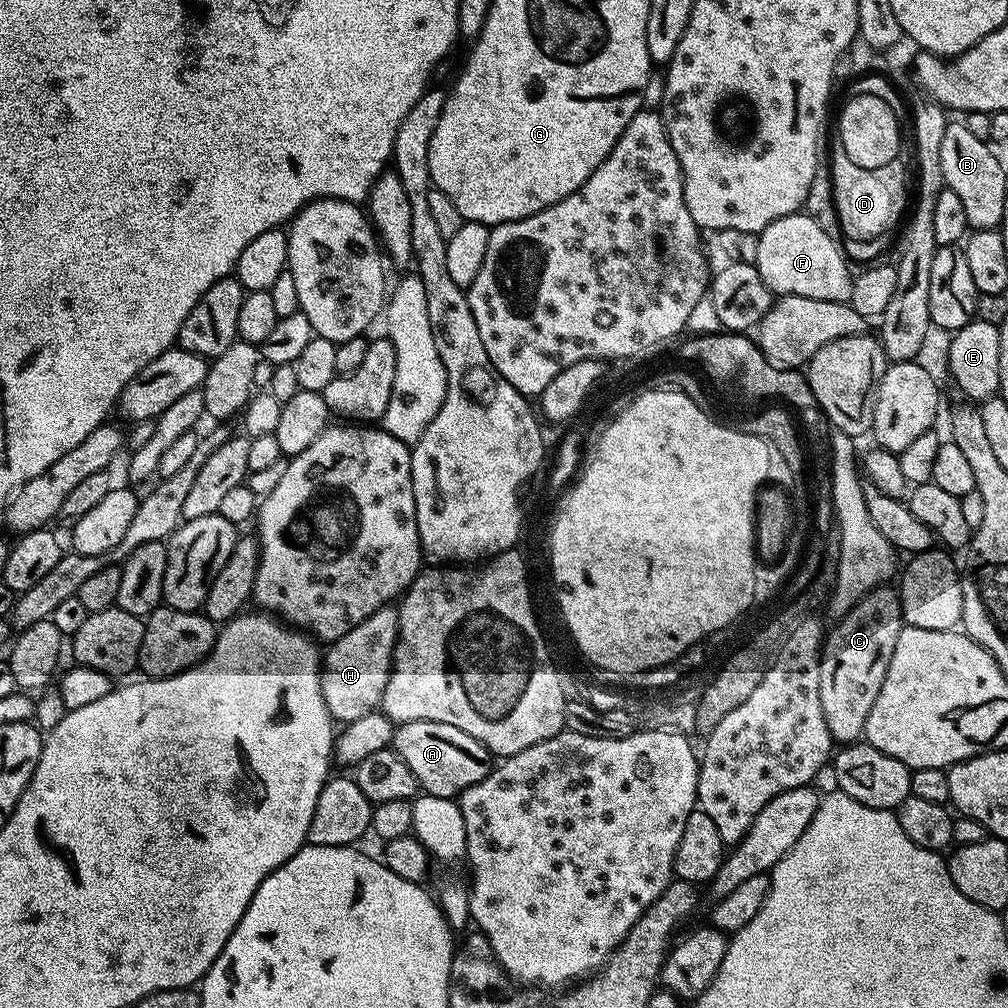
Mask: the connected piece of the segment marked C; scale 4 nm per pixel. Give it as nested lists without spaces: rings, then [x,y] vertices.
[[[892,586],[875,588],[833,624],[836,625],[833,626],[832,632],[830,628],[827,633],[820,654],[818,694],[822,698],[822,714],[826,718],[826,726],[833,741],[837,745],[847,746],[857,743],[864,735],[866,718],[870,718],[870,710],[878,699],[878,690],[882,690],[882,682],[886,682],[886,670],[890,670],[890,658],[894,658],[894,646],[898,642],[898,634],[906,626],[904,611],[900,608],[899,591]]]

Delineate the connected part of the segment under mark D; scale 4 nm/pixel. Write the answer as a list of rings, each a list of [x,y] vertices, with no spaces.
[[[837,144],[831,145],[830,154],[832,200],[836,203],[836,216],[840,219],[841,230],[848,236],[861,236],[864,240],[872,240],[875,236],[882,235],[887,228],[894,227],[896,223],[899,225],[905,215],[904,203],[908,200],[908,184],[904,181],[903,163],[897,159],[878,166],[864,166],[862,172],[846,160],[842,148]]]

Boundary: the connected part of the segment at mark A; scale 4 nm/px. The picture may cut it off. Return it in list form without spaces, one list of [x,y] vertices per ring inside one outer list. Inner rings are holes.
[[[406,722],[399,725],[392,733],[390,745],[393,752],[410,766],[417,785],[427,795],[446,798],[459,797],[470,786],[482,782],[493,770],[492,752],[478,738],[470,738],[466,730],[458,730],[458,726],[446,726],[446,722]]]

